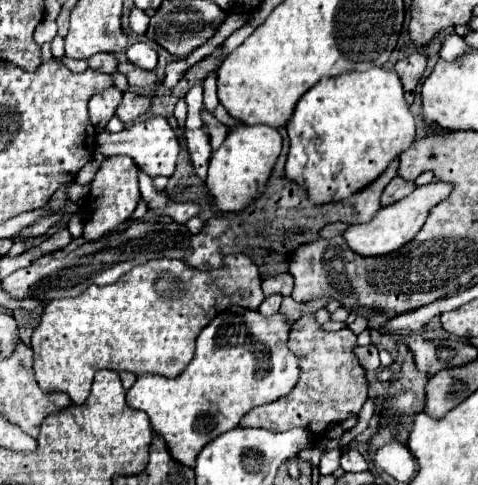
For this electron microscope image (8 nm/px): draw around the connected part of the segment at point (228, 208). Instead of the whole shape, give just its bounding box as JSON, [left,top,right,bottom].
[205,124,283,214]

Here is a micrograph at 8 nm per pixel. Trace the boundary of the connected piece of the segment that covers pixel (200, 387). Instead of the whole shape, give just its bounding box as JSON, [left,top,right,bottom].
[127,306,299,468]

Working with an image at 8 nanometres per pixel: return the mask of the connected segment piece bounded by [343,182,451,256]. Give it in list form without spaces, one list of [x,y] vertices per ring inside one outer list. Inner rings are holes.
[[[431,182],[431,184],[419,186],[409,196],[401,198],[397,204],[383,206],[371,222],[355,224],[355,226],[347,228],[343,238],[349,244],[349,248],[359,256],[385,256],[385,254],[391,254],[391,252],[395,252],[397,248],[405,246],[409,240],[415,238],[415,234],[423,228],[423,224],[427,220],[427,214],[433,208],[433,204],[441,202],[443,196],[449,196],[449,192],[451,192],[451,188],[445,182]]]

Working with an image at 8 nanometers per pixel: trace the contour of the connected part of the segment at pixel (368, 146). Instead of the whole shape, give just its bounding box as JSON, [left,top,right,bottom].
[285,66,415,204]

